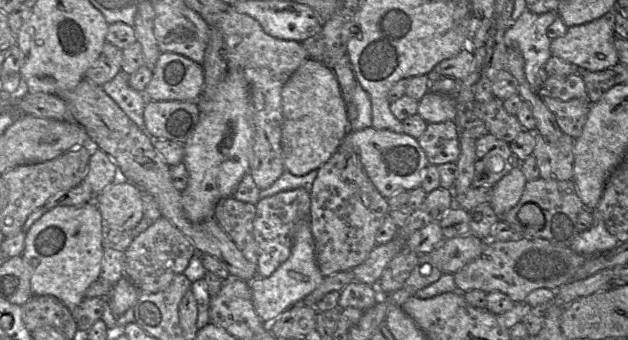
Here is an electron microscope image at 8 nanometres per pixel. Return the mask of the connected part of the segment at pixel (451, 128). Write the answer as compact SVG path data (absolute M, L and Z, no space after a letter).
M454 121L428 123L417 141L429 164L440 165L458 160L459 138Z

